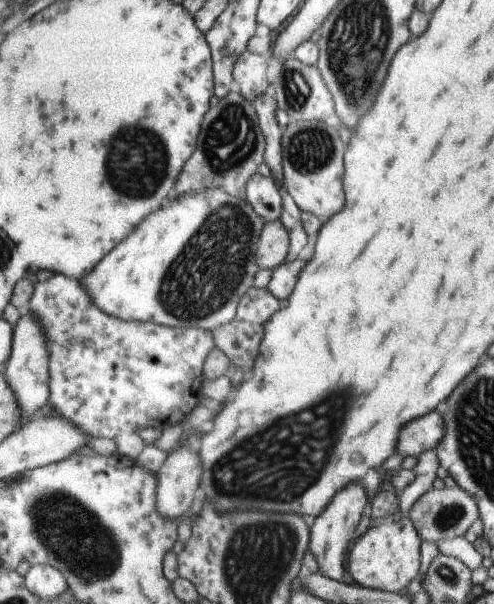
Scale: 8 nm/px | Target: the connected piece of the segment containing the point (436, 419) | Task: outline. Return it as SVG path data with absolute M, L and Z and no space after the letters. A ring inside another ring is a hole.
M429 412L427 416L419 416L407 424L401 426L397 444L395 444L395 454L399 456L421 456L423 452L434 449L437 442L445 434L445 424L441 414Z

